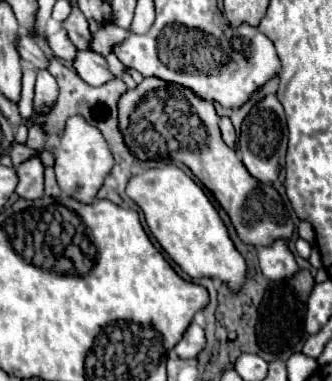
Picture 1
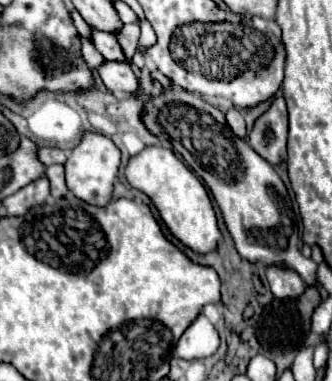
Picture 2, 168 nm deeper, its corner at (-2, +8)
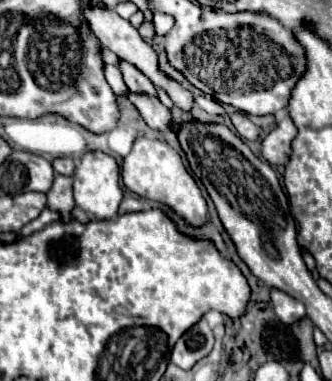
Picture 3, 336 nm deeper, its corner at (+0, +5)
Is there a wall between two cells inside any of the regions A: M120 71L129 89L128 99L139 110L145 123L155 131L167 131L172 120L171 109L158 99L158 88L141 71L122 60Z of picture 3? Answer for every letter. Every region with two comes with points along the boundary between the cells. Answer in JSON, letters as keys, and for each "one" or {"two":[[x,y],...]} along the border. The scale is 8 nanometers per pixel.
{"A":{"two":[[129,92],[149,94],[157,97]]}}

